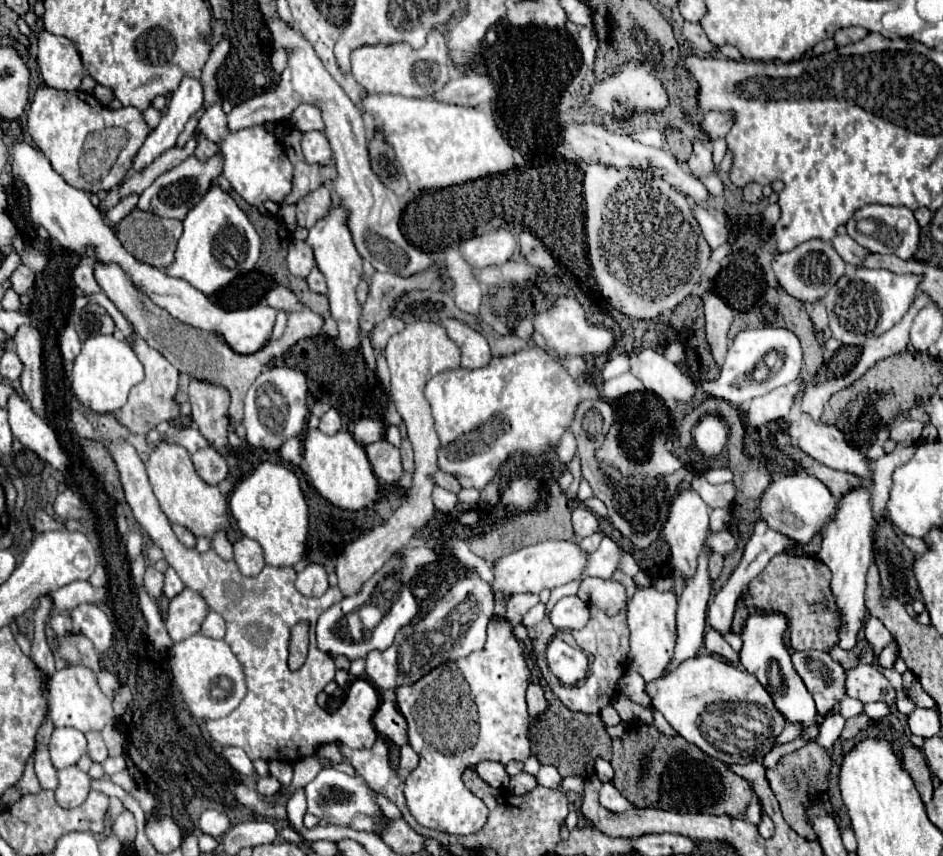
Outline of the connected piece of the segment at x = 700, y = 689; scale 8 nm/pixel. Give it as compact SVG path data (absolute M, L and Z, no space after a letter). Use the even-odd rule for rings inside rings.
M697 655L693 659L687 659L675 671L661 675L653 683L647 683L647 693L651 695L655 709L663 713L667 723L685 741L697 745L703 753L723 763L745 765L749 763L749 759L763 761L763 755L767 755L773 745L777 745L777 735L787 727L787 719L777 711L773 697L753 675L713 655Z

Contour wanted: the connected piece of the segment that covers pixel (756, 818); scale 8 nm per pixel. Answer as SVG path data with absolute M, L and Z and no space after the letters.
M753 801L749 807L747 807L747 813L745 813L745 821L747 823L751 823L751 825L759 825L761 823L761 817L763 817L763 807L757 803L757 801Z

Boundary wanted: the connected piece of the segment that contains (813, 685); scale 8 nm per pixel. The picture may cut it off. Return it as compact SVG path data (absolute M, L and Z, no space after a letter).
M795 651L793 665L811 691L817 713L827 717L837 703L847 697L847 669L833 661L825 651Z

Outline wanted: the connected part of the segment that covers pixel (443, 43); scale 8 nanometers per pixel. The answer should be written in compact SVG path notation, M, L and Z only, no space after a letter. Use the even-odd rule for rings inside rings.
M431 29L427 35L427 43L419 49L413 49L409 43L377 43L363 45L351 55L351 71L353 77L369 91L369 93L395 93L403 97L429 97L437 89L447 83L447 39L439 29Z

